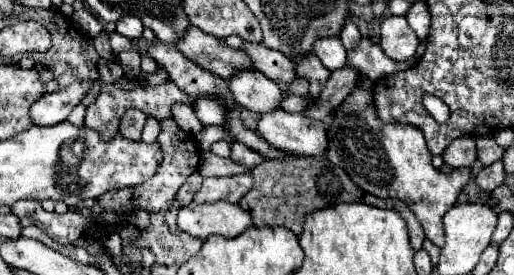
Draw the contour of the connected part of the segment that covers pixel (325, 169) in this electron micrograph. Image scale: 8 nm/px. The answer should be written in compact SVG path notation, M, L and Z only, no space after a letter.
M290 156L286 160L264 160L256 168L252 168L254 186L252 190L240 200L240 206L252 216L254 226L286 226L294 234L302 234L302 226L306 222L306 216L314 214L316 210L336 206L340 202L364 202L374 204L378 208L394 208L400 212L400 216L406 220L410 242L414 250L422 248L424 242L424 230L416 216L410 212L406 204L392 198L376 198L366 192L362 192L354 182L336 166L332 166L326 158L320 156Z

